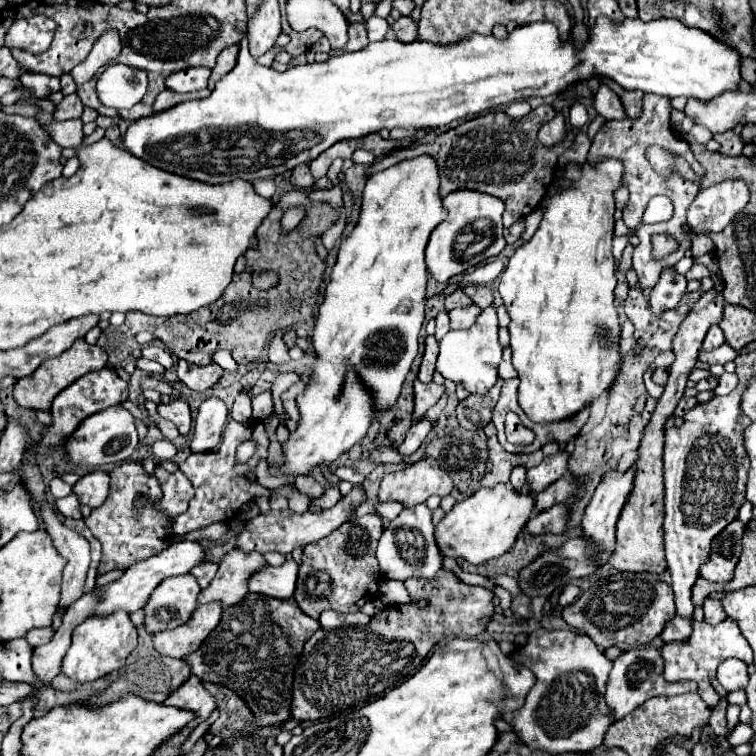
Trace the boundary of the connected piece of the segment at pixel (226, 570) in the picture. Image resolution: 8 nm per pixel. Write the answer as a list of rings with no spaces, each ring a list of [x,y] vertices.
[[[231,549],[219,563],[217,575],[207,589],[199,593],[199,605],[219,601],[223,607],[239,603],[243,595],[247,595],[247,579],[253,571],[267,565],[265,557],[259,553],[243,553],[239,549]]]

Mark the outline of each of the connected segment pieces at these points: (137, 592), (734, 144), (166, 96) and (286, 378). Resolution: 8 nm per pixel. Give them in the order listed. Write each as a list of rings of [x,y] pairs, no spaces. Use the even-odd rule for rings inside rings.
[[[181,541],[181,543],[175,543],[171,547],[167,547],[165,551],[161,551],[159,555],[153,555],[151,559],[145,559],[145,561],[137,561],[133,563],[119,579],[103,585],[103,587],[97,587],[95,593],[99,597],[99,603],[97,607],[93,609],[93,617],[107,617],[115,611],[127,611],[127,613],[133,613],[137,609],[143,607],[143,603],[147,603],[151,591],[167,577],[173,577],[173,575],[185,575],[191,571],[191,567],[195,567],[197,563],[201,563],[205,559],[205,553],[203,553],[203,547],[197,543],[197,541]]]
[[[731,130],[727,131],[727,133],[716,134],[713,139],[721,143],[721,153],[725,153],[725,155],[739,155],[743,145],[745,145],[741,135],[737,135]]]
[[[203,89],[203,91],[197,91],[197,93],[187,93],[187,95],[179,95],[179,93],[173,93],[173,91],[161,91],[153,103],[153,113],[161,113],[161,111],[167,111],[183,101],[191,101],[191,99],[203,99],[203,97],[209,97],[211,91],[209,89]]]
[[[285,371],[281,375],[275,377],[273,385],[271,385],[271,393],[273,393],[273,403],[276,416],[279,418],[281,423],[285,423],[288,419],[283,411],[283,405],[281,401],[281,391],[285,391],[287,387],[291,387],[291,383],[295,383],[295,379],[299,379],[293,371]]]

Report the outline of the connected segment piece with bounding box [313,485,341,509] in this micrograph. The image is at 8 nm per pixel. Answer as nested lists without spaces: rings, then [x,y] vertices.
[[[333,485],[331,489],[325,489],[325,493],[323,493],[323,497],[319,497],[319,499],[315,499],[313,501],[313,505],[319,505],[319,507],[323,507],[323,509],[329,509],[329,507],[333,507],[337,501],[339,501],[339,489],[337,489],[337,485]]]

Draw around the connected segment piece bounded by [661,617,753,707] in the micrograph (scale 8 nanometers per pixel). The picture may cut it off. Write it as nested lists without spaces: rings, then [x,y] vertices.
[[[725,619],[719,625],[709,625],[709,623],[693,623],[693,633],[687,641],[683,643],[669,643],[661,647],[661,657],[665,661],[665,673],[663,677],[667,683],[677,683],[685,679],[693,679],[699,683],[699,695],[701,699],[709,705],[715,707],[719,703],[719,693],[713,689],[711,679],[715,677],[715,671],[719,663],[723,663],[729,657],[737,657],[745,663],[753,663],[753,651],[747,643],[747,639],[741,635],[737,623],[733,619]]]

